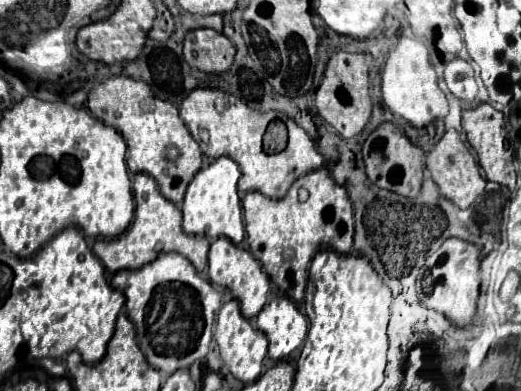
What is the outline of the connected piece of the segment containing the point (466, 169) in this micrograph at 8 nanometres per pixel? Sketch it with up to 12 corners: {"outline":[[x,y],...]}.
{"outline":[[461,133],[425,153],[441,193],[461,209],[485,191]]}

